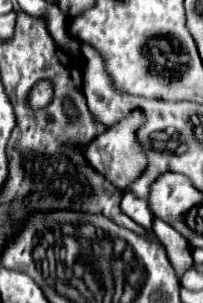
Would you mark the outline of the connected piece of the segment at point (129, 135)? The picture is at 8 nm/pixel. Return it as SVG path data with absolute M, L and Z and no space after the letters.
M135 114L133 120L125 120L125 122L119 122L111 128L107 128L107 132L101 134L101 138L93 140L91 144L87 144L83 148L83 154L87 154L87 160L99 172L107 174L107 178L111 178L115 182L115 186L121 186L121 190L125 190L125 192L131 190L131 184L145 168L145 156L141 154L139 144L135 142L135 130L141 126L141 122L143 122L141 114Z

